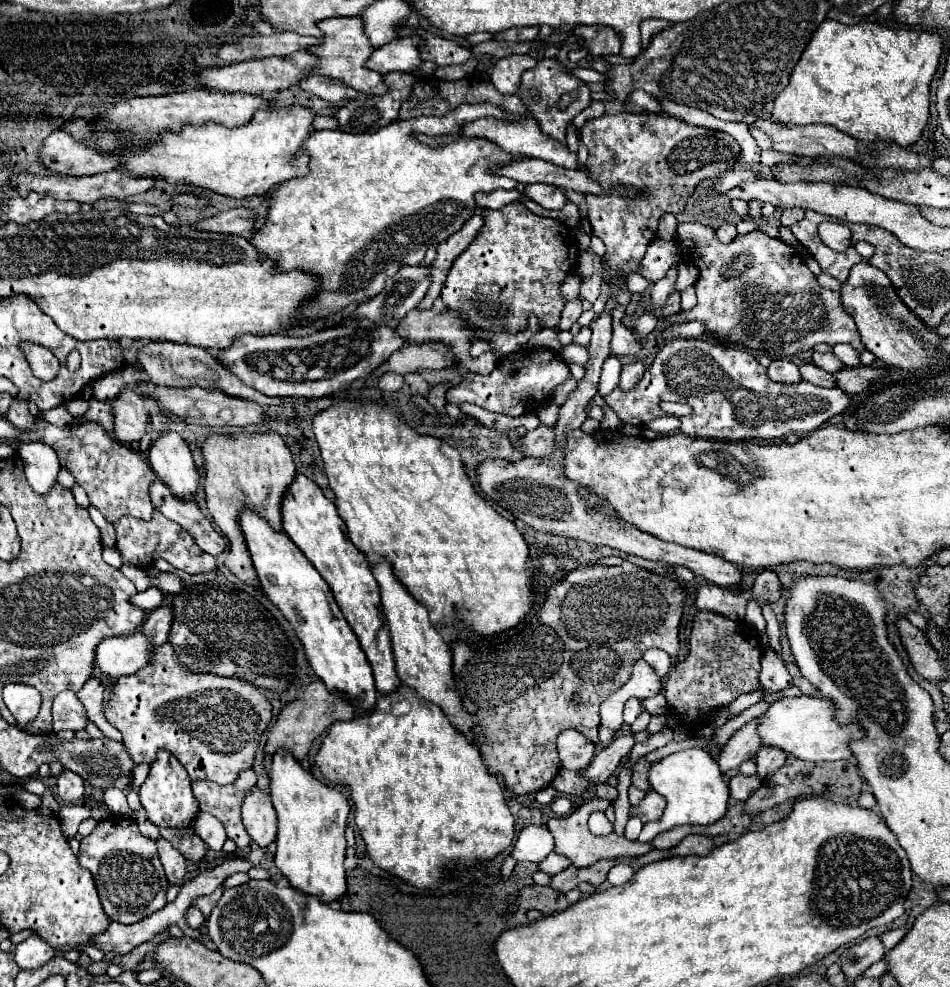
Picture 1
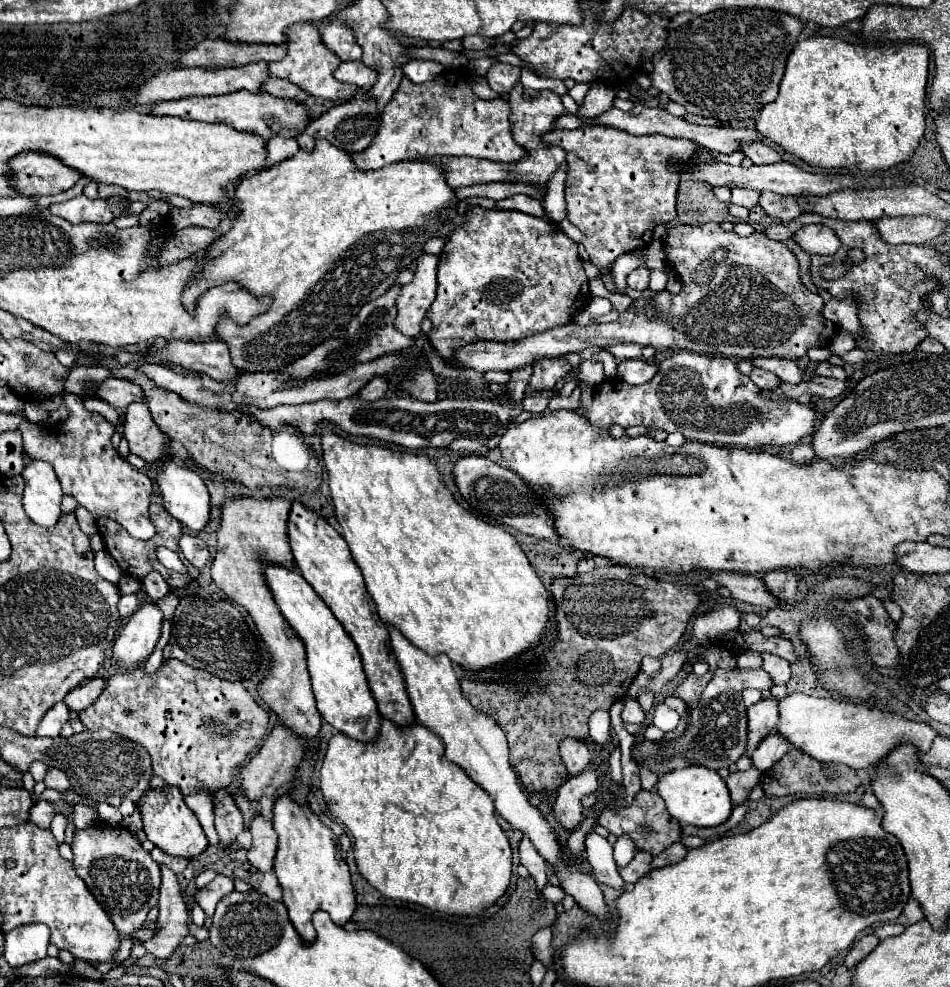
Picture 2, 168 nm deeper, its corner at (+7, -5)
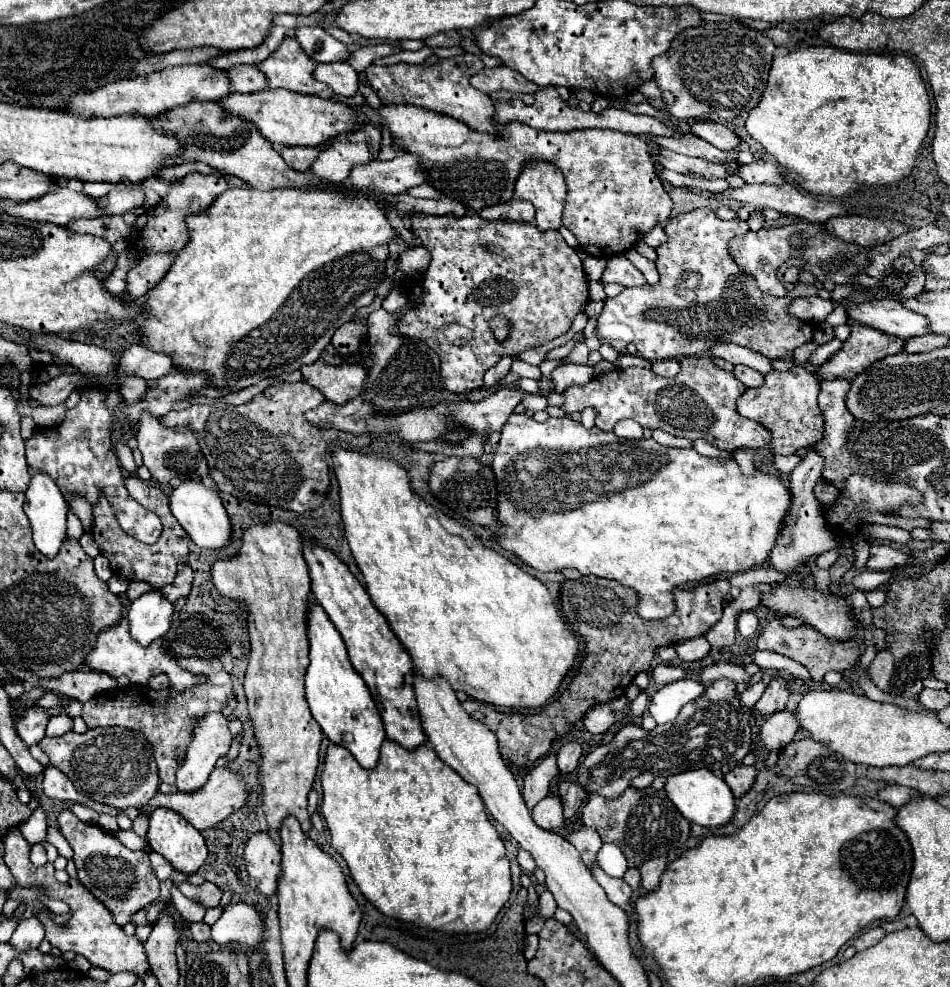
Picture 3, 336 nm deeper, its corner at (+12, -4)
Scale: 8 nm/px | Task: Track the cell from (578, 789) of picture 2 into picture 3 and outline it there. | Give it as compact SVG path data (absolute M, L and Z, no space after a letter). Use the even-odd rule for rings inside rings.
M548 795L544 797L534 809L532 809L532 817L534 821L548 831L554 831L558 827L564 827L566 819L562 813L562 801L558 795Z

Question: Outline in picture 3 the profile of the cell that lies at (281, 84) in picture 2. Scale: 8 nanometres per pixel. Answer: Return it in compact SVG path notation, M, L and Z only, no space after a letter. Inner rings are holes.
M238 65L228 69L232 93L256 93L262 89L268 89L268 77L260 73L252 65Z

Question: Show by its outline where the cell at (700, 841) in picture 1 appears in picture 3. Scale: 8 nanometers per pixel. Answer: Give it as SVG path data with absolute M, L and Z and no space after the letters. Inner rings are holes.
M654 857L654 859L646 861L646 863L640 867L642 887L644 887L646 891L656 889L656 885L660 883L660 875L664 873L666 865L668 865L668 859L666 859L666 857Z

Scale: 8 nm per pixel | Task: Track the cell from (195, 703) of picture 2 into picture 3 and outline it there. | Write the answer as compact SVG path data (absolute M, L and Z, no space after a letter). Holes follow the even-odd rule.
M226 671L210 673L206 677L208 681L188 687L184 691L176 691L174 687L164 687L156 691L156 689L150 689L148 685L140 685L140 687L124 687L124 689L114 689L110 693L96 695L84 703L82 719L88 727L98 727L98 725L100 727L126 727L126 729L142 733L152 745L160 781L174 785L176 771L180 769L180 763L184 761L184 755L192 741L194 725L204 715L212 711L222 711L236 697L230 675Z

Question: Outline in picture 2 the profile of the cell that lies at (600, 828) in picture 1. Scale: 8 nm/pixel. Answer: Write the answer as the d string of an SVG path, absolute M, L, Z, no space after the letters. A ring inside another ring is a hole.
M591 832L587 834L585 838L585 852L587 852L587 860L593 868L593 874L595 878L601 882L601 884L607 884L611 888L617 888L621 890L625 886L623 878L619 876L619 870L617 870L617 864L613 860L613 846L599 834Z

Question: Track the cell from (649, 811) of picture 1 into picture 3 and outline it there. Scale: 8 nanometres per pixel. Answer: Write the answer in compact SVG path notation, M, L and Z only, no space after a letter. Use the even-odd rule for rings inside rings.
M628 787L618 799L590 795L582 809L582 821L586 827L594 827L604 843L618 845L630 867L640 867L652 857L668 855L670 849L682 849L690 835L690 823L670 803L664 791L656 791L652 787Z

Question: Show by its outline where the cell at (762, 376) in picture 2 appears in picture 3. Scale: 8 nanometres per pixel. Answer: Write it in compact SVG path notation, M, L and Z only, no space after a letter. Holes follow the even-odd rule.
M744 365L734 367L734 375L736 375L746 387L760 387L760 385L764 385L764 375L758 373L758 371L754 371L754 369L750 369L750 367L744 367Z

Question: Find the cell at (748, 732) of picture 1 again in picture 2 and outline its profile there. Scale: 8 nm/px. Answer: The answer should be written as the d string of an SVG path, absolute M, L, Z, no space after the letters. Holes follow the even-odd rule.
M769 698L753 704L747 710L749 716L749 740L747 740L747 750L757 748L757 744L769 736L777 724L779 718L779 698Z

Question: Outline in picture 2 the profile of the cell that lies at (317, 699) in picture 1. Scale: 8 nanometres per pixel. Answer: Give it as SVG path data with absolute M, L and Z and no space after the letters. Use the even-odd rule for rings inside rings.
M277 726L271 730L267 740L263 742L261 750L249 760L247 766L241 768L239 774L239 790L247 800L259 800L261 796L273 796L277 790L287 788L293 782L299 762L303 760L303 746L301 738L287 730L285 726Z

